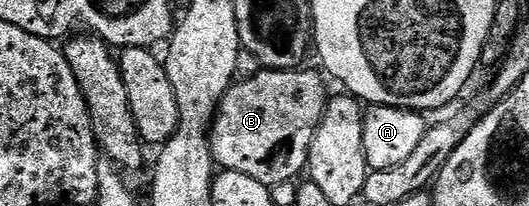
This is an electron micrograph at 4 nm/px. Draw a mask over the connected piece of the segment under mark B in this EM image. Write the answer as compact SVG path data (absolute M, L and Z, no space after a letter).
M261 70L256 76L248 76L232 84L219 104L219 111L215 113L215 123L211 125L211 153L220 169L249 174L249 178L257 178L257 182L270 189L304 175L309 146L323 117L329 91L326 84L328 81L322 75L319 77L315 72L303 71Z

